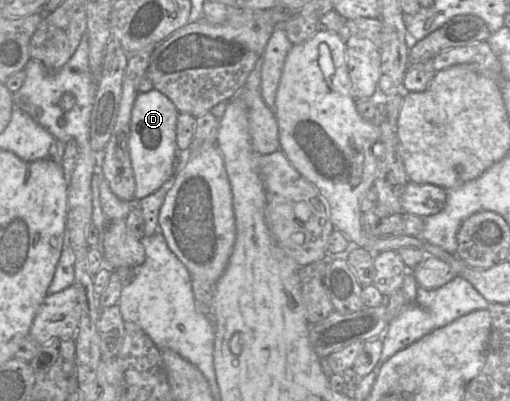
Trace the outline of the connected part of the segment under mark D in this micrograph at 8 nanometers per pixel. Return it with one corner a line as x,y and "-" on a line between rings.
156,89
139,92
132,111
129,151
135,177
135,200
157,191
173,174
174,156
177,149
176,123
179,111
163,93

